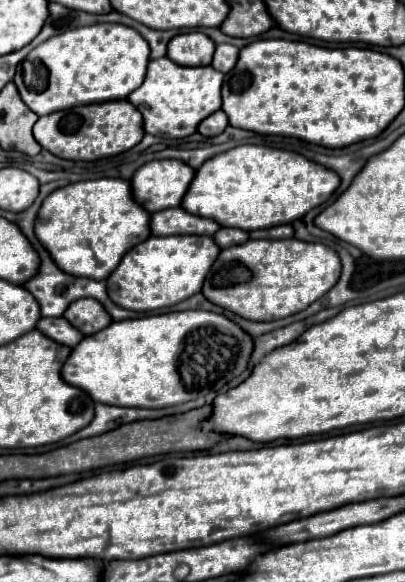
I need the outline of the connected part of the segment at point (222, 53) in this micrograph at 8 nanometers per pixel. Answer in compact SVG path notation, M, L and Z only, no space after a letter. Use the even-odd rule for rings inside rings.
M217 45L211 67L215 67L221 73L227 73L235 65L237 55L239 55L239 49L237 47L233 47L233 45Z

